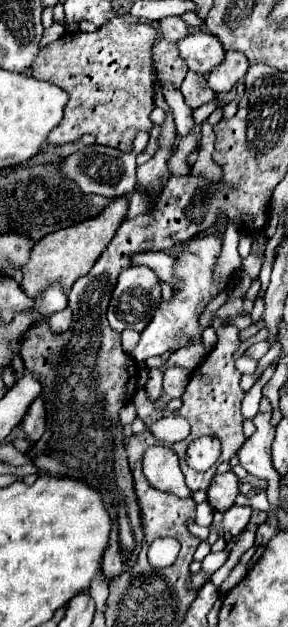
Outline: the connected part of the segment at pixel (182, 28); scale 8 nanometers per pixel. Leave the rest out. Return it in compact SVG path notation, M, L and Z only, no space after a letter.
M168 16L168 18L158 20L158 30L168 42L176 42L188 34L186 22L182 20L182 16Z

